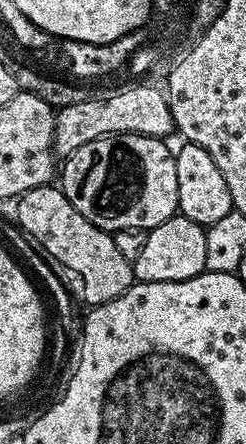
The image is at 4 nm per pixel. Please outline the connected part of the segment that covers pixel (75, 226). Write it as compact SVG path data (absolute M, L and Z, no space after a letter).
M47 184L32 188L20 195L16 205L16 222L22 233L31 239L41 239L49 250L58 255L61 262L69 263L75 270L81 271L84 284L80 287L80 294L90 301L91 307L120 296L135 281L131 259L122 255L121 248L114 243L115 235L80 216L80 212L72 208L68 196L64 196L57 185Z

